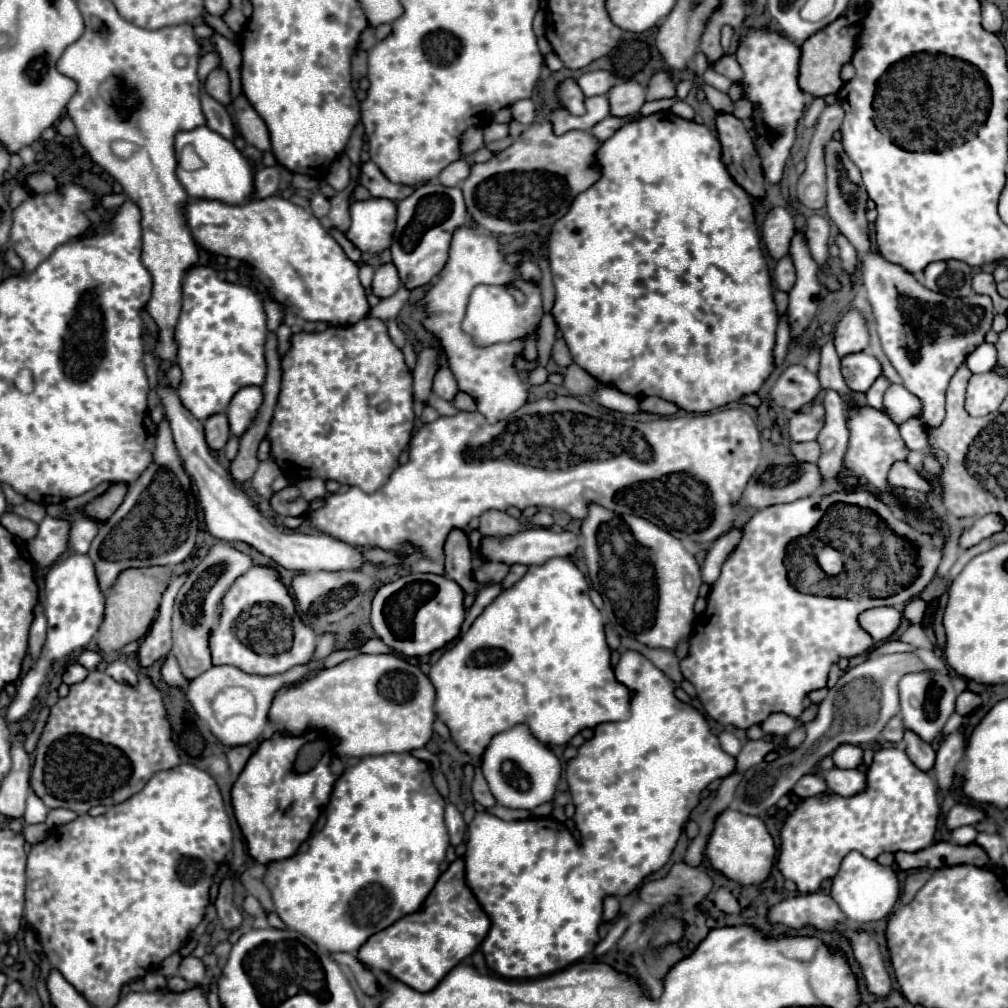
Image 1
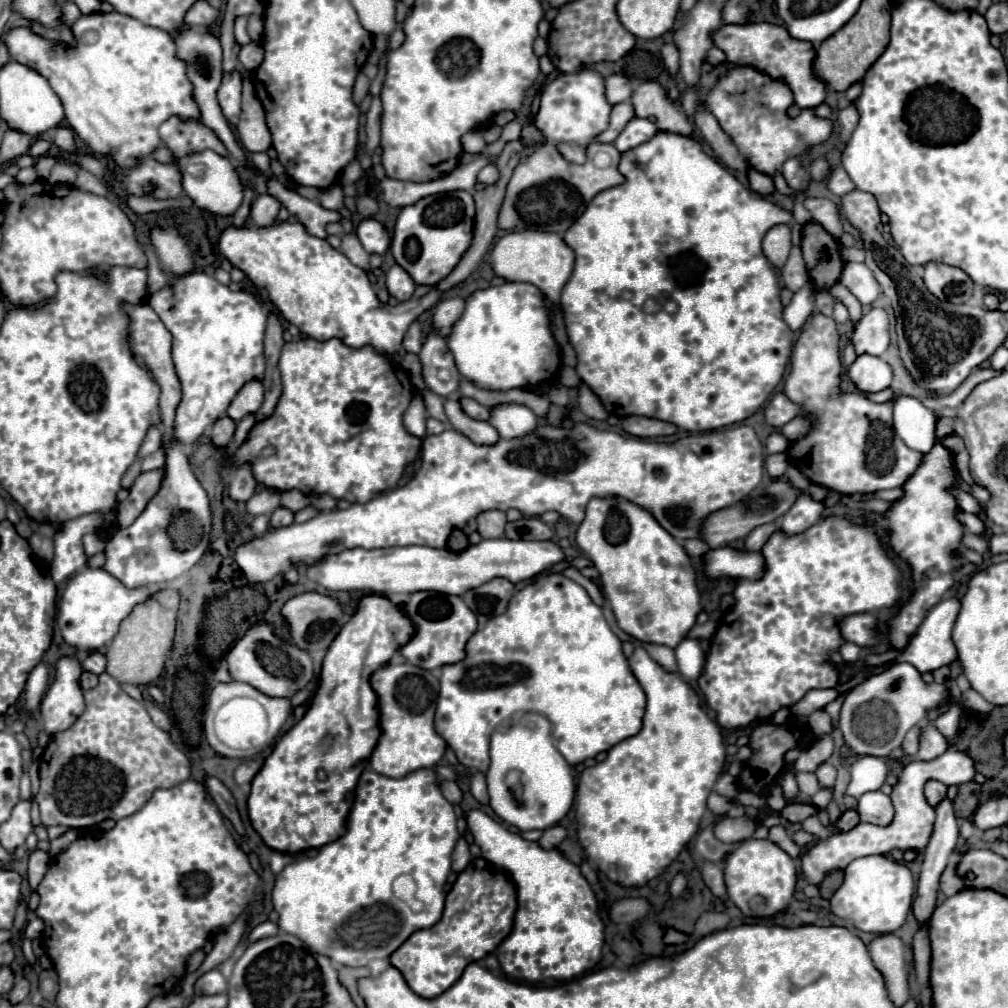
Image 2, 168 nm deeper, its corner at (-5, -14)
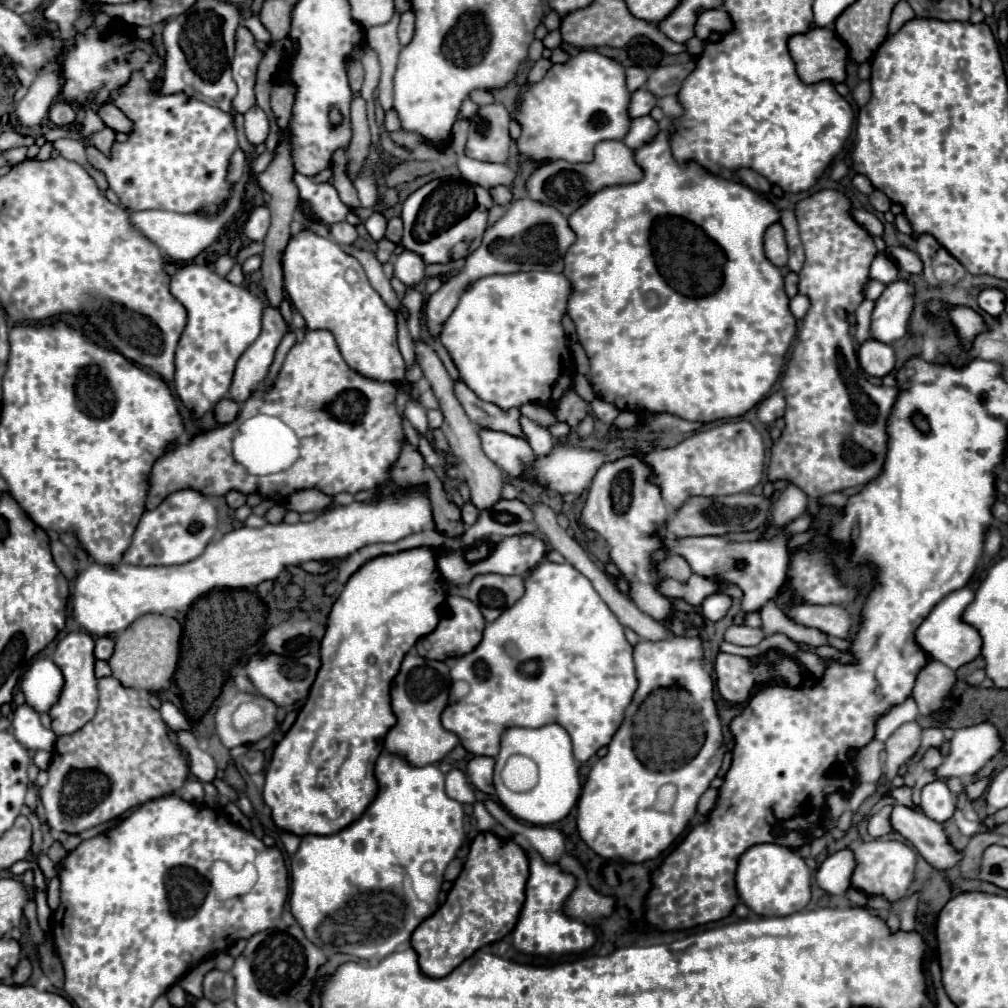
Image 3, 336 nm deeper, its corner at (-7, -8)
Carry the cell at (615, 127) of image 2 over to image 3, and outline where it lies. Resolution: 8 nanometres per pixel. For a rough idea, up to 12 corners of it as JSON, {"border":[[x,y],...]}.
{"border":[[640,88],[628,104],[628,118],[650,114],[656,98]]}

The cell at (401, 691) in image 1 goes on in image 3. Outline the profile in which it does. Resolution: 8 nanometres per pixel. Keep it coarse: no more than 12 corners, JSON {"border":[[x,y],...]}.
{"border":[[408,652],[392,680],[386,750],[410,766],[440,762],[446,662]]}

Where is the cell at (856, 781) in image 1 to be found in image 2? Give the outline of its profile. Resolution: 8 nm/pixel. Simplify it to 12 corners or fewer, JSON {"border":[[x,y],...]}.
{"border":[[884,792],[858,798],[862,822],[888,826],[894,816]]}

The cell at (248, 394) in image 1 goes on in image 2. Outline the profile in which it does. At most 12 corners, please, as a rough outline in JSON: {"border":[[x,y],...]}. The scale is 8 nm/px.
{"border":[[248,382],[228,406],[234,422],[254,414],[264,400],[264,386]]}

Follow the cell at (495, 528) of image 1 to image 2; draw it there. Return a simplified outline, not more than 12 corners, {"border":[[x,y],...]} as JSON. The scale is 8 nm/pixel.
{"border":[[480,512],[476,518],[482,538],[502,538],[504,512]]}

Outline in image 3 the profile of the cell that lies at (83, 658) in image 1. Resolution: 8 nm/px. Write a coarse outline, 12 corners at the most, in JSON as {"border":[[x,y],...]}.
{"border":[[98,638],[94,656],[98,660],[108,660],[114,652],[112,638]]}

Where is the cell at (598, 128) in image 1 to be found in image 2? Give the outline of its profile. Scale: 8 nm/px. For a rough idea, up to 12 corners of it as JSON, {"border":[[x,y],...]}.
{"border":[[632,118],[614,140],[620,152],[650,140],[658,128],[646,118]]}

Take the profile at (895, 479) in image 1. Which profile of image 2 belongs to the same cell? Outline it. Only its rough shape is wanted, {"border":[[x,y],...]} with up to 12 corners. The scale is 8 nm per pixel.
{"border":[[960,512],[964,528],[976,536],[984,536],[986,524],[974,514]]}

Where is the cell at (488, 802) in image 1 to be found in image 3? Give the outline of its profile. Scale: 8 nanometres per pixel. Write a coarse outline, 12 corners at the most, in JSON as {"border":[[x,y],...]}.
{"border":[[474,756],[468,762],[470,782],[492,796],[494,760]]}

